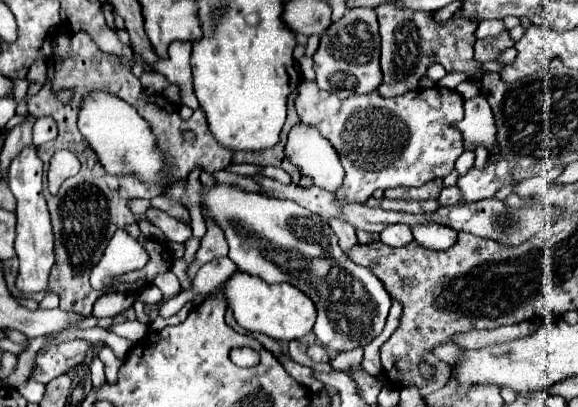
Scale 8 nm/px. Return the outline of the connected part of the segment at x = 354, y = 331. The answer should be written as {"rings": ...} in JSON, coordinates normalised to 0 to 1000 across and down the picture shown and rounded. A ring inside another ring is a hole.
{"rings":[[[374,452],[363,472],[349,462],[349,501],[356,501],[363,531],[388,565],[398,604],[394,634],[412,654],[415,668],[446,678],[467,698],[498,693],[540,732],[550,762],[543,821],[564,855],[581,865],[609,860],[619,850],[630,855],[633,840],[644,840],[664,811],[664,791],[678,752],[675,722],[664,713],[664,698],[644,673],[644,663],[612,649],[599,629],[599,619],[585,604],[581,575],[567,555],[567,541],[554,536],[550,526],[540,526],[536,516],[522,511],[505,491],[464,486],[394,452]]]}

